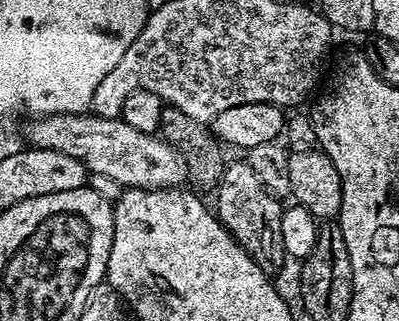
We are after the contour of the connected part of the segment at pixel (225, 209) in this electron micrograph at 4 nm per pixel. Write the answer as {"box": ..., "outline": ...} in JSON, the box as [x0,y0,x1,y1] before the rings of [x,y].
{"box":[216,160,288,276],"outline":[[[244,160],[231,161],[227,165],[222,181],[217,187],[217,194],[216,217],[226,227],[227,235],[238,241],[240,248],[248,252],[250,259],[267,276],[280,273],[282,265],[288,262],[282,231],[283,203],[262,186]]]}

